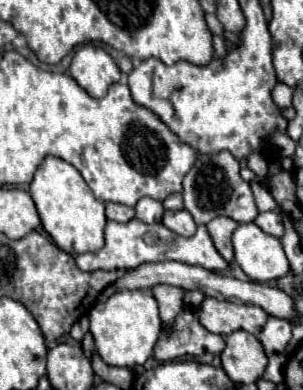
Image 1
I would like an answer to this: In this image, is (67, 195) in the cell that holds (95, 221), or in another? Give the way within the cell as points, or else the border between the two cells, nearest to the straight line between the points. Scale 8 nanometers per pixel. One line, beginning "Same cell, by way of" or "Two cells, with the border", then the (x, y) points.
Same cell, by way of (90, 221)

